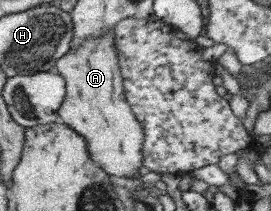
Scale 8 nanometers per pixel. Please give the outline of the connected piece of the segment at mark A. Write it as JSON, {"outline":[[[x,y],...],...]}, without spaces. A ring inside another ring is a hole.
{"outline":[[[109,32],[87,38],[80,46],[69,48],[55,60],[55,73],[63,78],[65,86],[65,97],[57,115],[62,124],[85,140],[91,161],[115,180],[122,183],[123,179],[133,179],[138,185],[134,175],[143,162],[140,148],[143,134],[125,100],[117,56],[114,34]]]}

